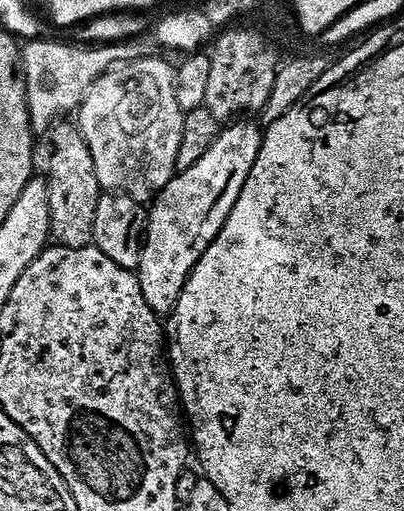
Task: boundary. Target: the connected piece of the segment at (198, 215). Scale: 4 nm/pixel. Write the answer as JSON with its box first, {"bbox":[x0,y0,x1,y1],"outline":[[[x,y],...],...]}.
{"bbox":[136,119,263,315],"outline":[[[238,119],[219,128],[212,147],[208,147],[208,151],[204,151],[204,155],[200,155],[200,159],[192,163],[192,167],[177,170],[169,183],[153,198],[148,209],[146,235],[136,272],[140,291],[144,291],[144,299],[154,313],[169,315],[174,312],[174,304],[176,299],[180,299],[180,291],[192,267],[224,227],[224,219],[228,219],[228,211],[232,211],[232,203],[236,203],[240,187],[244,187],[244,179],[248,179],[248,171],[252,171],[252,163],[256,163],[262,134],[263,130],[257,129],[250,119]]]}

